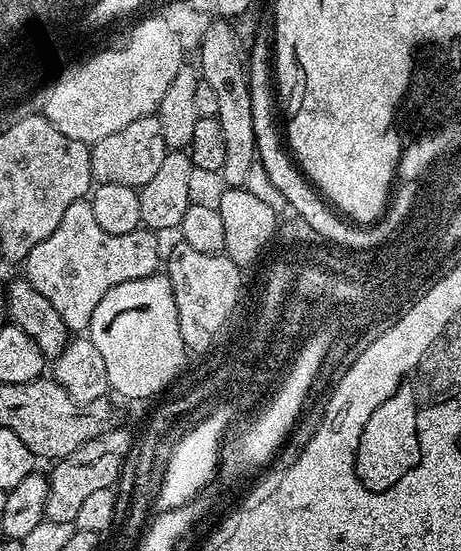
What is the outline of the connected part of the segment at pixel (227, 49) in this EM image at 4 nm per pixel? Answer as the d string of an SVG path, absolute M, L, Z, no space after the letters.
M215 19L211 26L203 33L203 42L199 45L198 72L202 80L213 87L217 95L217 113L221 123L221 131L225 138L225 163L221 170L223 185L227 187L246 186L249 179L249 170L257 163L257 150L255 147L255 132L253 131L253 102L250 99L250 79L248 77L248 62L245 60L245 49L239 46L239 37L230 20Z

